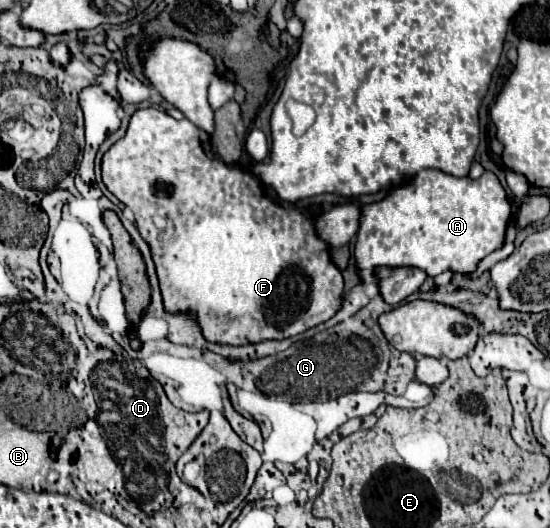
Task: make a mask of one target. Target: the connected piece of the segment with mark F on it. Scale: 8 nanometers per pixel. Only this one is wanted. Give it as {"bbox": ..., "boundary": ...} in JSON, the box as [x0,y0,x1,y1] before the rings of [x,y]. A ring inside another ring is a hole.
{"bbox":[101,108,343,344],"boundary":[[[143,108],[137,110],[131,116],[129,128],[121,140],[117,140],[103,156],[101,162],[101,174],[103,182],[109,188],[111,194],[115,194],[125,206],[131,208],[135,214],[135,224],[141,232],[141,238],[149,244],[151,256],[157,268],[159,284],[161,284],[161,294],[165,302],[165,310],[177,312],[177,310],[193,310],[197,314],[197,320],[201,322],[203,334],[209,342],[221,342],[221,344],[251,344],[251,342],[263,342],[263,340],[285,340],[291,336],[297,336],[329,318],[333,318],[343,304],[343,274],[341,270],[331,262],[329,256],[329,246],[317,236],[315,230],[315,218],[307,208],[285,208],[283,204],[271,200],[265,192],[265,186],[251,170],[239,168],[239,166],[229,166],[221,162],[213,152],[211,152],[211,138],[205,130],[197,128],[193,122],[187,118],[183,120],[173,120],[167,116],[163,110],[157,108]]]}

